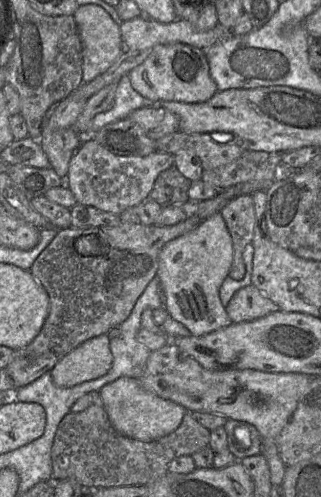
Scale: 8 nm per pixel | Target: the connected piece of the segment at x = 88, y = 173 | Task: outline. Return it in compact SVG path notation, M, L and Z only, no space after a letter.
M88 136L69 162L66 182L77 204L120 215L146 199L158 175L173 164L174 156L161 151L146 156L116 155Z

